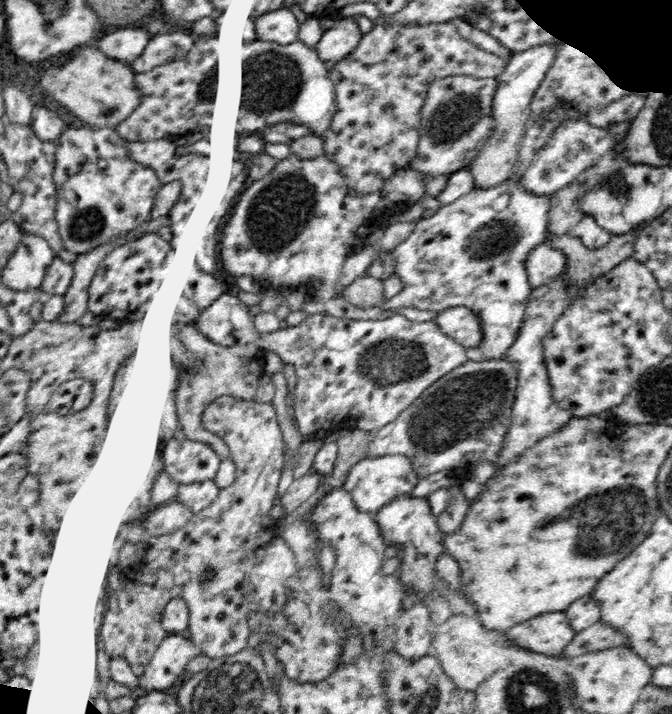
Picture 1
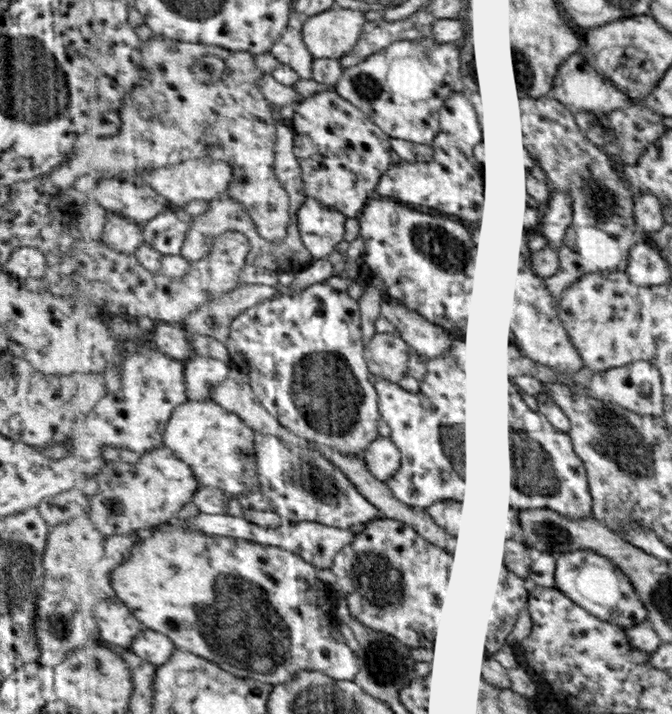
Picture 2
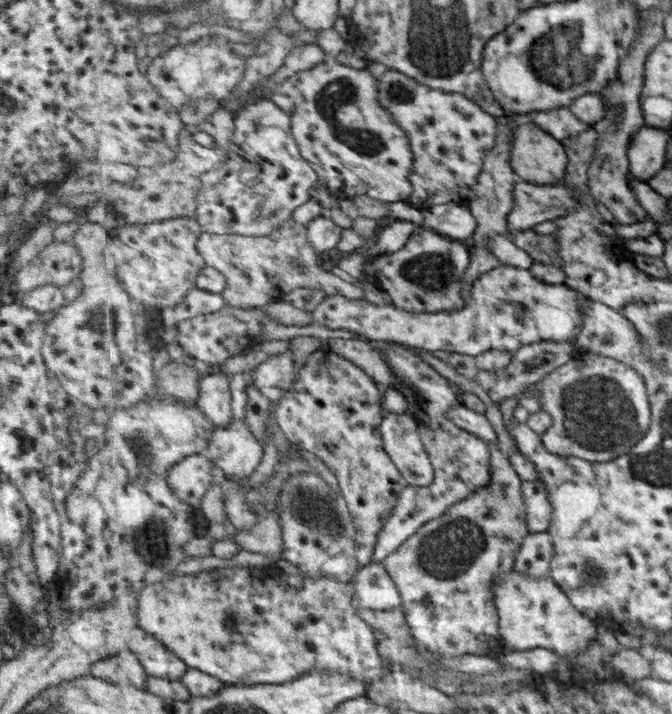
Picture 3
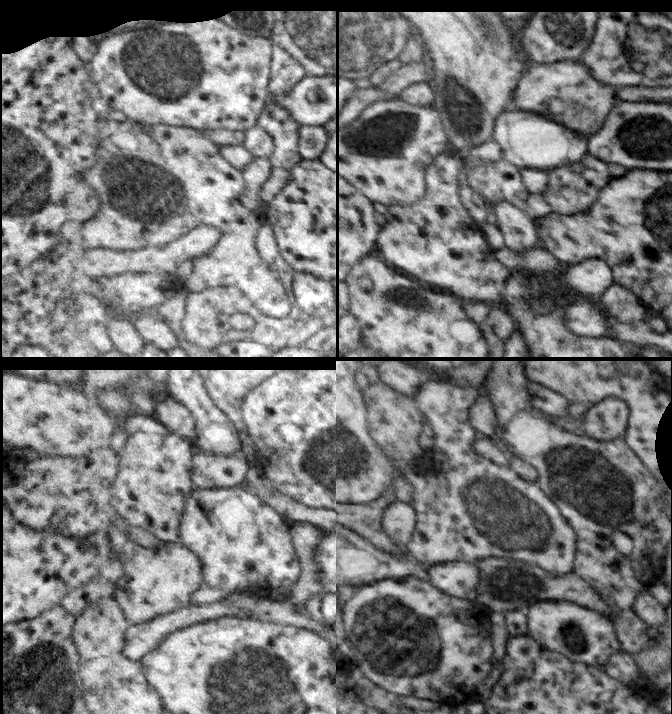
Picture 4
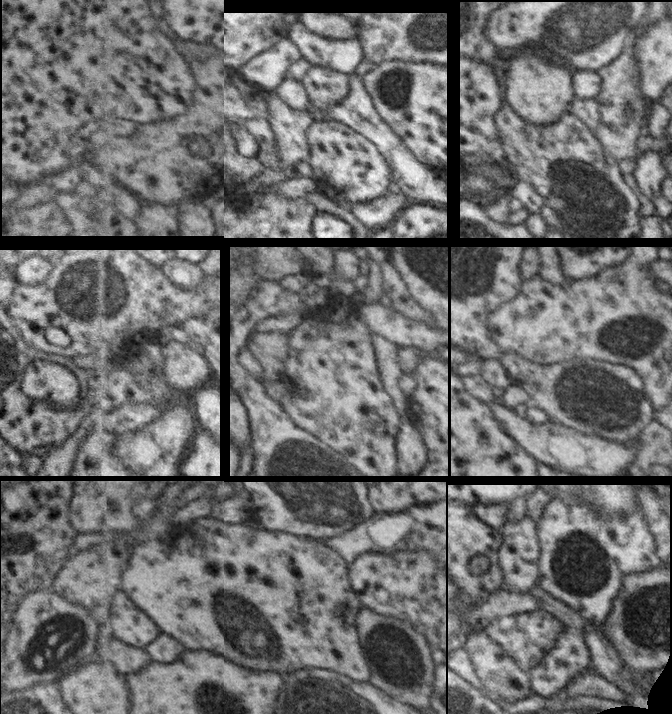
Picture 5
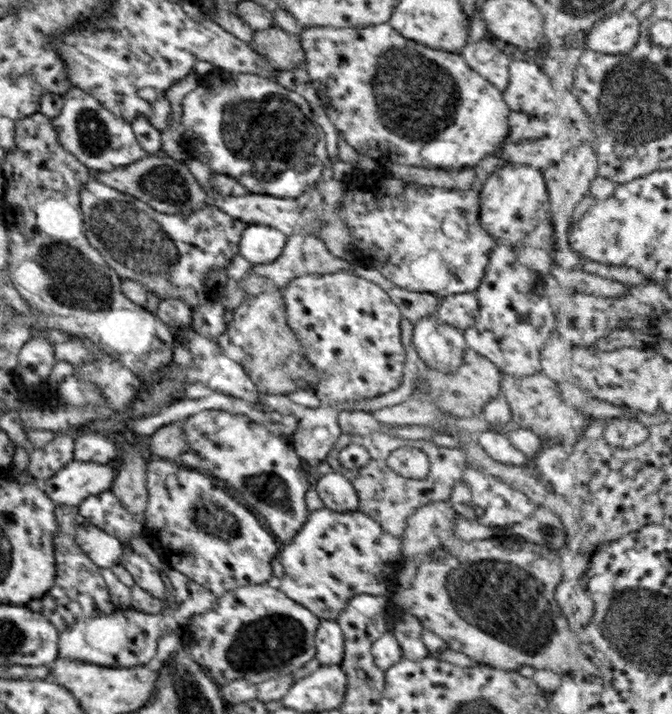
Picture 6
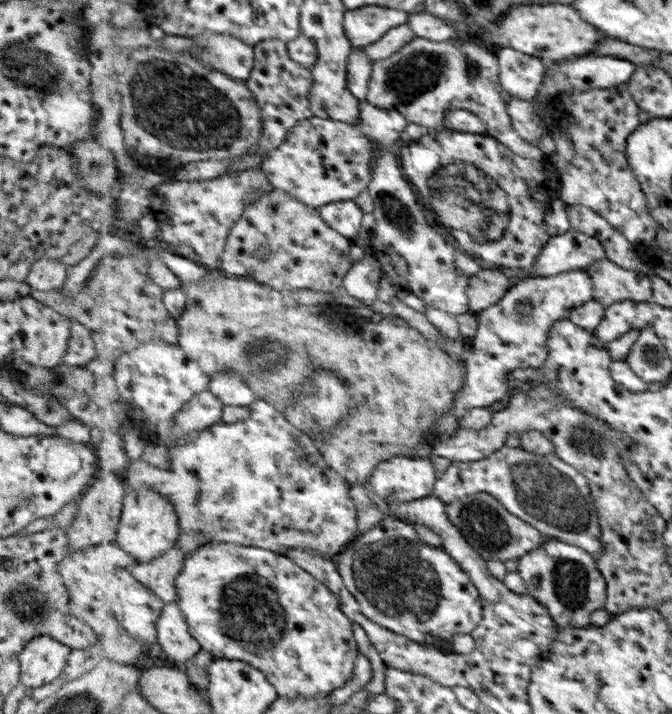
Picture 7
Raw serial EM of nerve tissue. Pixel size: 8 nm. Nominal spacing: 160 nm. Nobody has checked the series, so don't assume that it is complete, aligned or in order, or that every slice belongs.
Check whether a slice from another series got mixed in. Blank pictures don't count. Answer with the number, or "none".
none

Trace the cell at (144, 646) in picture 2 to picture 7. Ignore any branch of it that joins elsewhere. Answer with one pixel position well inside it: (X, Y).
(175, 637)

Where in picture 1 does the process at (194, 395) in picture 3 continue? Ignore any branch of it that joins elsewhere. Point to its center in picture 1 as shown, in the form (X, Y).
(300, 490)

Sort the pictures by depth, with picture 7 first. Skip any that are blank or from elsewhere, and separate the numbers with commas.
7, 6, 4, 2, 1, 5, 3

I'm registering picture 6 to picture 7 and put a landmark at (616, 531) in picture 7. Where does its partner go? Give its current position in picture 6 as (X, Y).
(50, 193)

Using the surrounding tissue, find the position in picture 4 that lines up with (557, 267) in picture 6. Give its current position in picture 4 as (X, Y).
(107, 527)

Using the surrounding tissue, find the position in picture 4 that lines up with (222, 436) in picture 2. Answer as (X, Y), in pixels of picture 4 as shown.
(240, 515)

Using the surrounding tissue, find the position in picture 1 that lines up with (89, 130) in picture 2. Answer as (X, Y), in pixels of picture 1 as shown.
(25, 508)

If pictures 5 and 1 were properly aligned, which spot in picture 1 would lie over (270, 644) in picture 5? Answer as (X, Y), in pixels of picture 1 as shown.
(618, 507)

